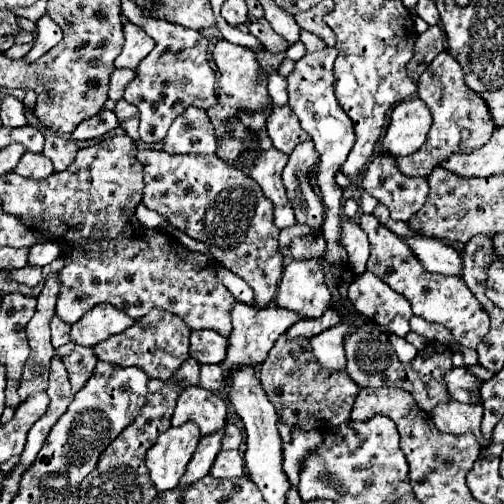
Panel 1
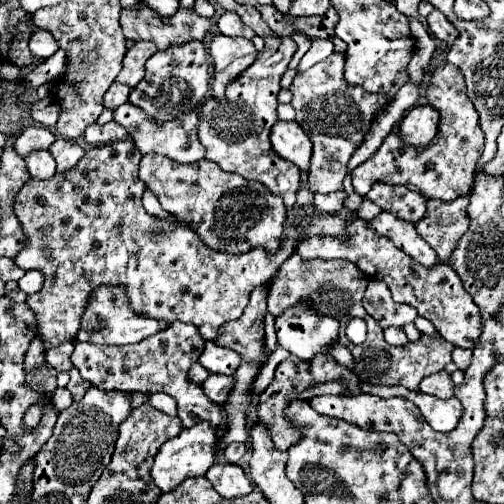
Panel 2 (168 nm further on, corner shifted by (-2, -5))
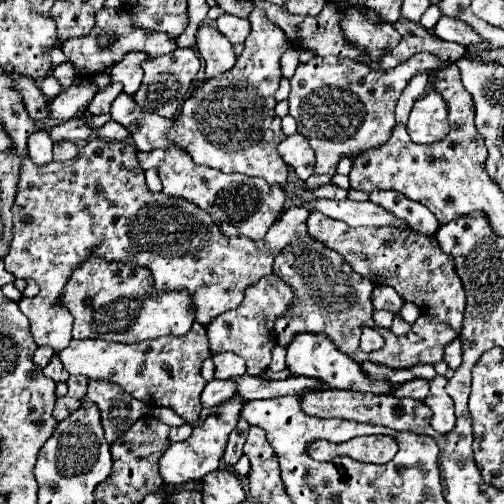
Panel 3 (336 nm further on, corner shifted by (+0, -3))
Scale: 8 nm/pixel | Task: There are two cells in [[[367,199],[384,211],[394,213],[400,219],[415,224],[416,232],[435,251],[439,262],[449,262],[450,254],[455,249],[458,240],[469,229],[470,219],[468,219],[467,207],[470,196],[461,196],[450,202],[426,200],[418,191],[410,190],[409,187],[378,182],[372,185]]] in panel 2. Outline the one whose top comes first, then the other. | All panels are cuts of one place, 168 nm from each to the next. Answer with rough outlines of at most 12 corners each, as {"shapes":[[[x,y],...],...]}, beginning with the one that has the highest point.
{"shapes":[[[374,183],[367,199],[412,224],[427,200],[409,187]],[[470,196],[427,200],[416,232],[449,262],[467,233]]]}

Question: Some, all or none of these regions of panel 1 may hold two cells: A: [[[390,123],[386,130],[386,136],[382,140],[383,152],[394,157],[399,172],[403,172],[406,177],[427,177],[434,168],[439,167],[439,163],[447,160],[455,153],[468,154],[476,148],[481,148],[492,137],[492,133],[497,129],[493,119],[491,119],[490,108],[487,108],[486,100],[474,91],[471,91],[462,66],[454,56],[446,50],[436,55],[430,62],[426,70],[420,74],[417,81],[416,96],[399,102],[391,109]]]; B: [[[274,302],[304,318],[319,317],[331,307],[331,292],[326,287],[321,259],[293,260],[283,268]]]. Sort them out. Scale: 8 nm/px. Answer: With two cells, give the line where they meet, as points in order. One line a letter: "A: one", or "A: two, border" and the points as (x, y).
A: two, border (416, 96), (431, 115), (431, 123), (425, 141), (412, 153), (394, 158)
B: one

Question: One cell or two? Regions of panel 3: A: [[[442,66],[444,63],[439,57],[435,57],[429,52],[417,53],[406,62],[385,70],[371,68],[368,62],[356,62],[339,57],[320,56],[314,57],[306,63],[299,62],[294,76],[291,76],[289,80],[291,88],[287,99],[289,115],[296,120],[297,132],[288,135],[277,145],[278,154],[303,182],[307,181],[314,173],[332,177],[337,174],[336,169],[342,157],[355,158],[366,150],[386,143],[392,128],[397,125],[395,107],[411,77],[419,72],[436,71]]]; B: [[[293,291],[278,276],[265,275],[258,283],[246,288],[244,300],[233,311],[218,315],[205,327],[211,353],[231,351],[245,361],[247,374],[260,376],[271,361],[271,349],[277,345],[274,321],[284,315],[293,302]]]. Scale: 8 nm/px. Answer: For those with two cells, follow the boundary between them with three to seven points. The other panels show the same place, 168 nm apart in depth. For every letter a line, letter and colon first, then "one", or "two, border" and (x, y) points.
A: two, border (296, 132), (299, 132), (307, 140), (314, 153), (315, 172)
B: one

